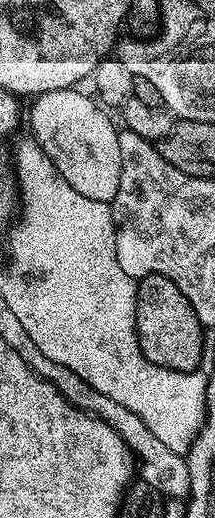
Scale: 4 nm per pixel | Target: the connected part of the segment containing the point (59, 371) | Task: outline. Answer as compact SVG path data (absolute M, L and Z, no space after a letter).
M26 358L25 363L38 378L45 378L50 382L61 394L69 400L72 406L79 410L85 411L87 414L100 418L108 423L121 436L126 444L129 445L135 459L138 461L138 474L141 481L165 497L165 499L187 499L191 490L191 470L188 468L186 458L176 452L172 452L170 448L165 447L163 443L147 427L144 420L140 416L136 416L122 404L117 404L116 400L111 397L104 396L103 393L96 392L90 385L80 380L76 372L69 371L64 364L58 364L54 360L47 358Z

